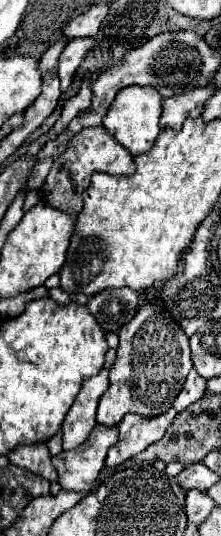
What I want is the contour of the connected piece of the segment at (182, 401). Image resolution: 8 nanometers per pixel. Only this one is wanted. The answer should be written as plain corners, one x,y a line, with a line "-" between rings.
191,369
191,373
185,379
181,393
173,401
173,407
175,407
175,411
183,411
191,403
199,401
203,395
205,395
205,379
199,377
199,373
195,369

